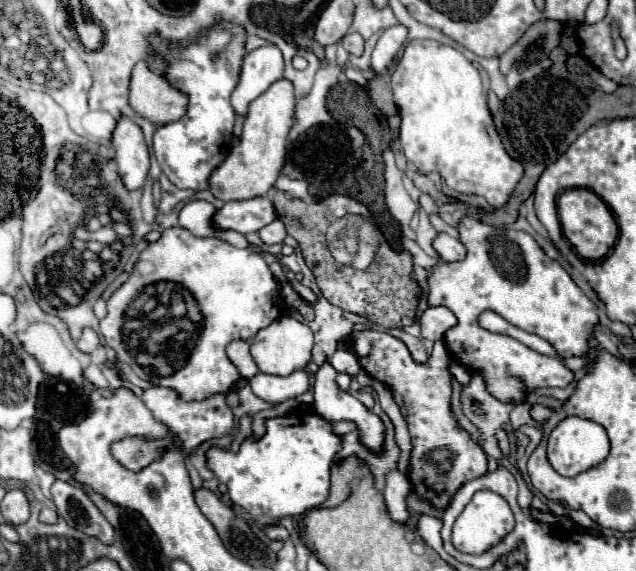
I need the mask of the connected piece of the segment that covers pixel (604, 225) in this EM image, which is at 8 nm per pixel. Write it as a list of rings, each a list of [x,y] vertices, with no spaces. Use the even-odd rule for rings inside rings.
[[[571,188],[557,196],[557,212],[561,220],[561,228],[565,238],[577,250],[579,256],[585,260],[601,260],[617,240],[617,224],[609,208],[595,196],[591,190],[585,188]]]

